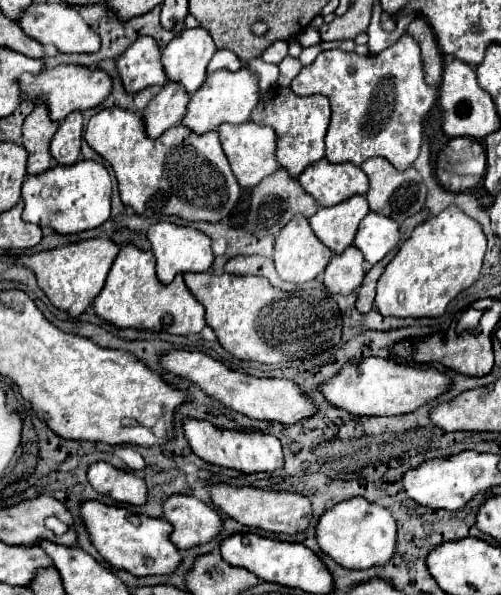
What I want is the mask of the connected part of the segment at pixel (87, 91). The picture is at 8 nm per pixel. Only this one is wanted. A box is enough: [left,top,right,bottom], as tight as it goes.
[18,66,110,122]

